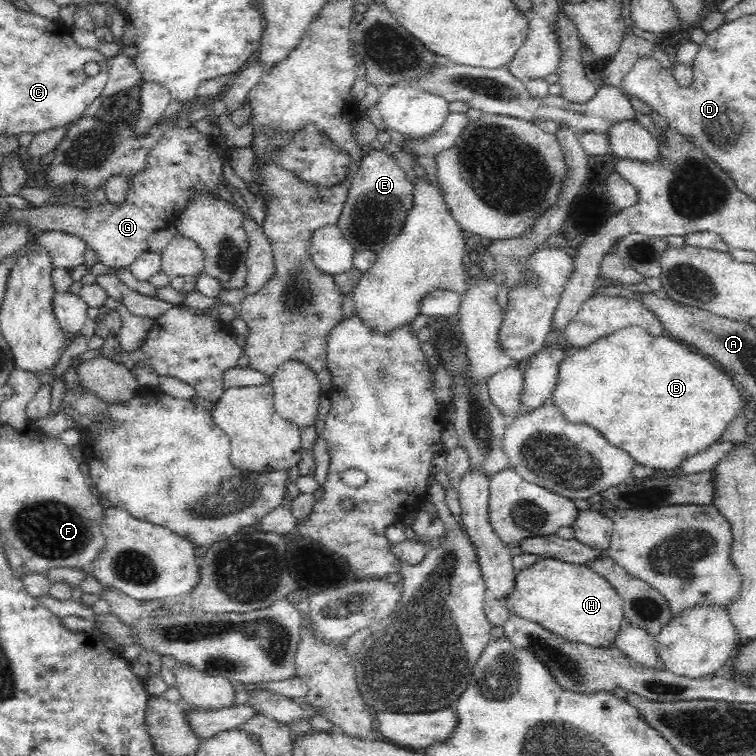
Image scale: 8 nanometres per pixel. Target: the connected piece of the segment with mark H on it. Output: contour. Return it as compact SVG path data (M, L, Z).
M544 559L518 570L514 574L514 588L504 600L509 613L572 642L596 648L615 644L616 635L624 625L623 600L611 583L586 565L559 559Z

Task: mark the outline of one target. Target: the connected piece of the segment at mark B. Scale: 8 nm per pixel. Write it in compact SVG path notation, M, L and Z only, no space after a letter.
M640 327L623 328L612 334L605 335L604 338L597 339L590 346L568 350L563 361L560 362L558 374L556 374L555 389L552 390L552 396L549 402L559 407L568 422L587 423L588 426L592 426L602 437L608 438L607 441L609 443L612 442L612 446L620 447L620 449L625 450L631 455L637 464L669 471L678 468L688 456L694 456L694 454L698 454L714 444L720 438L726 426L734 420L736 414L738 414L738 410L746 402L744 392L738 387L736 382L726 372L722 374L710 362L712 361L709 358L700 355L698 352L694 352L681 341L672 339L668 334L655 337Z

